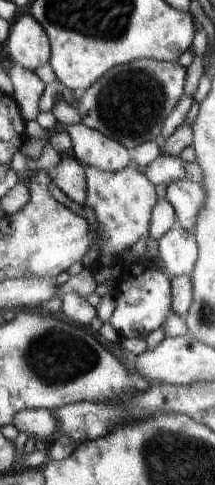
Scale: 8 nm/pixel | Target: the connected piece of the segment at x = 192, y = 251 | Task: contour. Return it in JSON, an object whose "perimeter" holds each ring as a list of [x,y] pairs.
{"perimeter":[[[175,226],[158,239],[159,258],[175,277],[190,276],[197,259],[197,242],[184,227]]]}

